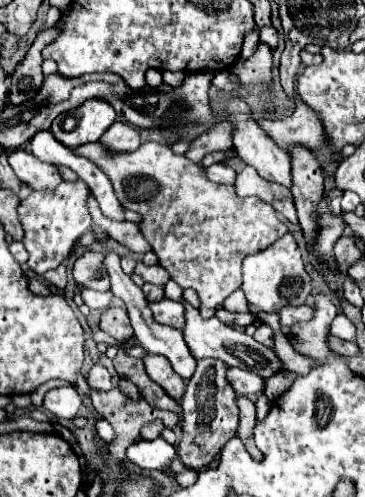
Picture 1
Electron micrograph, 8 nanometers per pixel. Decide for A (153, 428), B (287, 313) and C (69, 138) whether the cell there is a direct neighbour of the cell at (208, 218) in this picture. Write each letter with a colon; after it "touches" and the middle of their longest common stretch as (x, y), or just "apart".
A: apart
B: apart
C: touches (86, 143)

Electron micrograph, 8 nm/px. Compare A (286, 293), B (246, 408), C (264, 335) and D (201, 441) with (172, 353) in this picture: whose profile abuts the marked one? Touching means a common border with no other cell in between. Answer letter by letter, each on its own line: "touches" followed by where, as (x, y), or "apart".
A: apart
B: apart
C: apart
D: touches (194, 371)

